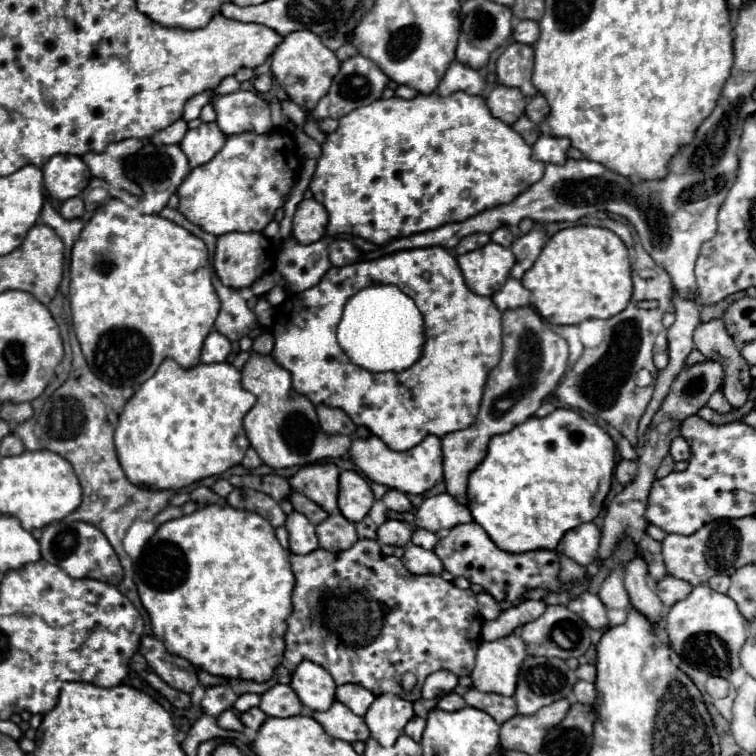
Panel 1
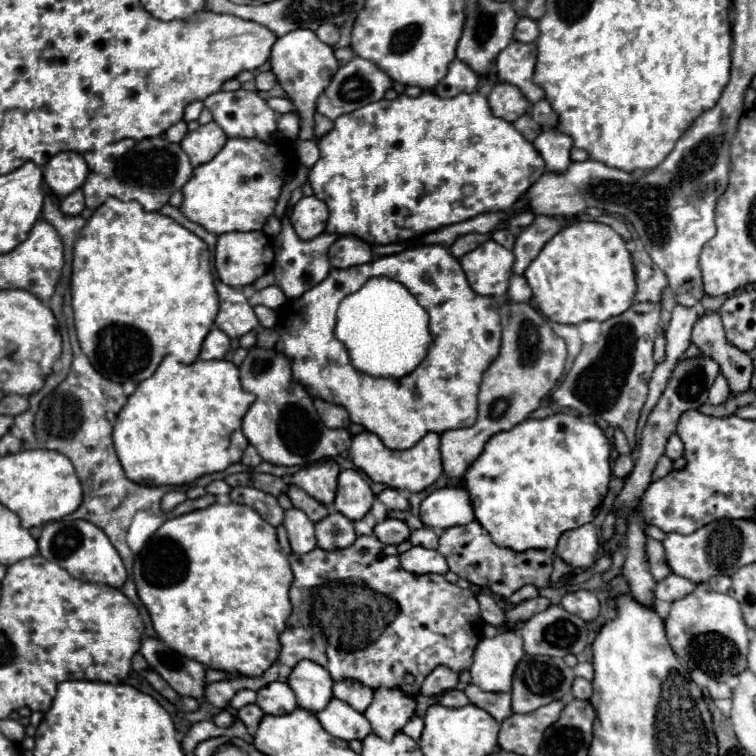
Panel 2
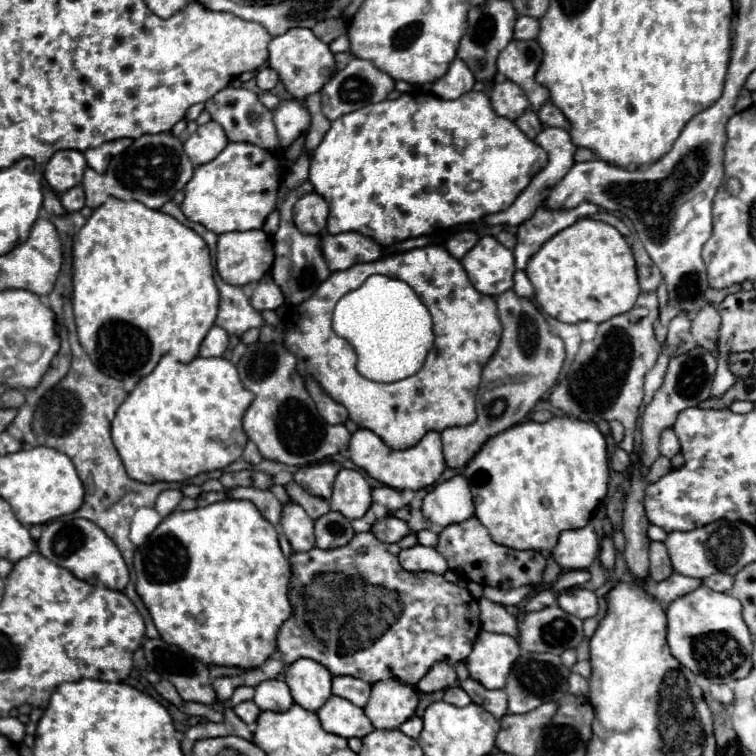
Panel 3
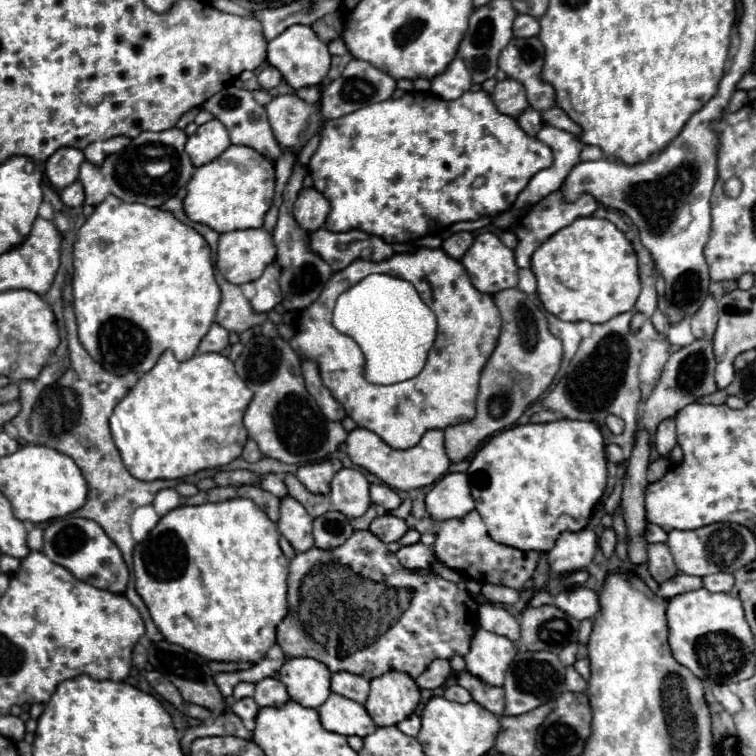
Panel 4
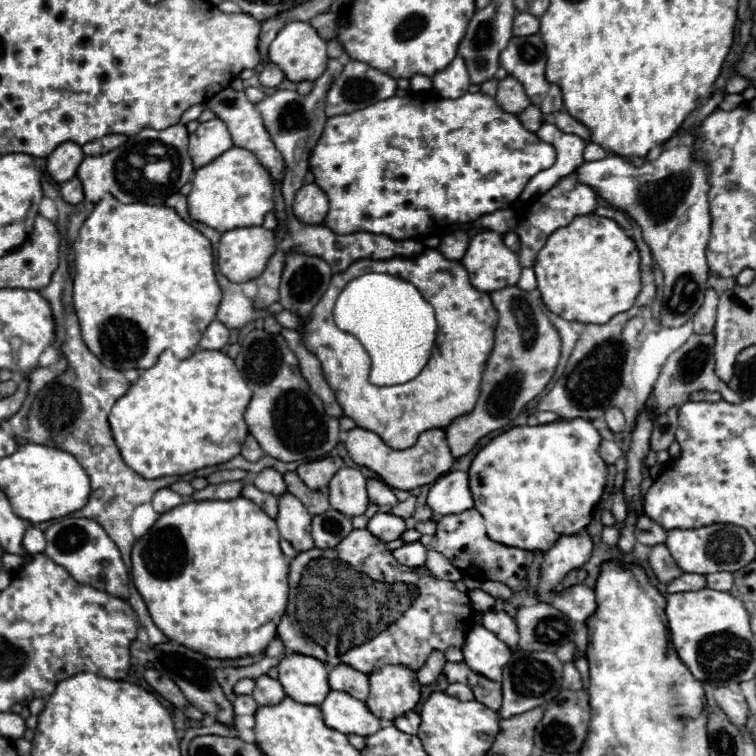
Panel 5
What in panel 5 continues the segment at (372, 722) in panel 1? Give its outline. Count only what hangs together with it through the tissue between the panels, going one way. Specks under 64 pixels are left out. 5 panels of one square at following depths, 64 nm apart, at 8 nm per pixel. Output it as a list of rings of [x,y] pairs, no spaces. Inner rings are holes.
[[[386,666],[384,670],[370,674],[370,696],[366,700],[368,710],[380,720],[396,720],[406,712],[414,710],[420,700],[420,684],[416,682],[416,674],[406,666]]]

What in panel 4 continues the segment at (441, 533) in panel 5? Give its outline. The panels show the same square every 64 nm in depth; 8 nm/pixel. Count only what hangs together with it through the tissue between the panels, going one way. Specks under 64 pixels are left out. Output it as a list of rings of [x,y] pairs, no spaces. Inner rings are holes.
[[[472,510],[472,514],[466,514],[464,518],[452,518],[448,522],[442,522],[432,548],[448,568],[460,572],[464,578],[476,580],[480,584],[500,584],[516,590],[524,588],[524,584],[534,576],[534,570],[540,562],[540,552],[522,552],[494,542],[488,536],[486,526],[476,510]]]

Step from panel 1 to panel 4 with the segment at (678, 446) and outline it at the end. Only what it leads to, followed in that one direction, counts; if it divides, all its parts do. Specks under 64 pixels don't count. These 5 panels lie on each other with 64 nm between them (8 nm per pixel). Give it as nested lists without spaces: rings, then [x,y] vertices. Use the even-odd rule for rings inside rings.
[[[674,420],[662,422],[658,426],[658,432],[654,436],[654,446],[660,452],[660,456],[670,456],[672,448],[676,446],[676,428],[674,428]]]

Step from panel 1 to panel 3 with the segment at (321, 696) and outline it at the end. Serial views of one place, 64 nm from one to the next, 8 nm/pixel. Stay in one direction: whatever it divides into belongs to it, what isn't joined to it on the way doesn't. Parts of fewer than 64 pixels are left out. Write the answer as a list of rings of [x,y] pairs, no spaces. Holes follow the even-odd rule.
[[[300,658],[288,666],[284,682],[288,684],[292,698],[306,710],[320,710],[332,696],[330,672],[310,658]]]

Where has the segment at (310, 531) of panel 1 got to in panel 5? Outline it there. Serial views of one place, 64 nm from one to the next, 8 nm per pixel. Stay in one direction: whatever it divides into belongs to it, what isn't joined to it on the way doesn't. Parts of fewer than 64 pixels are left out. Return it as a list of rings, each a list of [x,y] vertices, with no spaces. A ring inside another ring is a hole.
[[[282,494],[278,504],[280,510],[280,536],[288,540],[298,552],[314,548],[314,540],[310,536],[310,522],[312,516],[304,508],[304,504],[292,496],[292,494]]]

